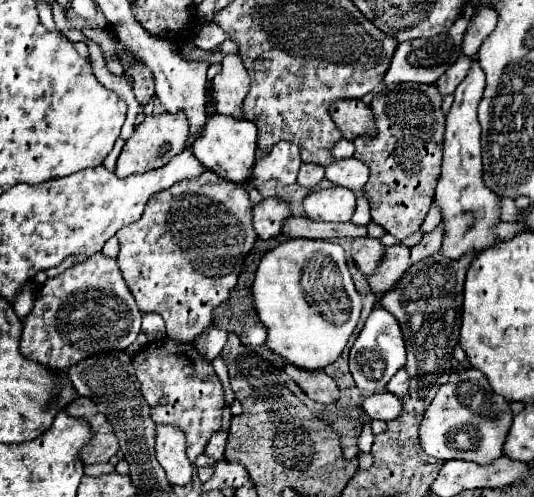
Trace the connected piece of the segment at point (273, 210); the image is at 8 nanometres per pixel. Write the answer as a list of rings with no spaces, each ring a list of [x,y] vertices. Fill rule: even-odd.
[[[267,197],[259,207],[253,207],[253,227],[259,239],[273,239],[281,235],[287,217],[291,217],[291,207],[279,197]]]

